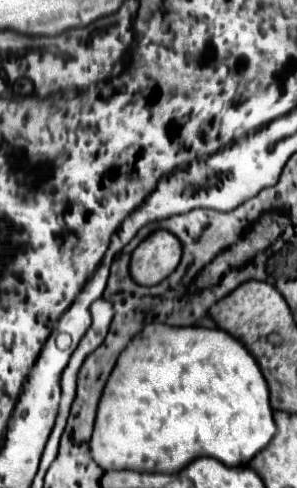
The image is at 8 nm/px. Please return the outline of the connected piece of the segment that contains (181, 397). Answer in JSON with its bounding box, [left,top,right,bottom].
[91,324,275,472]

